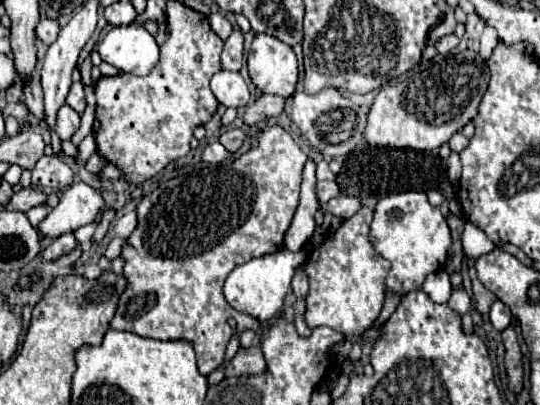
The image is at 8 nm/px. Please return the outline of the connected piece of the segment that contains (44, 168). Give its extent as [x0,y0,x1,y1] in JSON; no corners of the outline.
[31,156,74,190]

